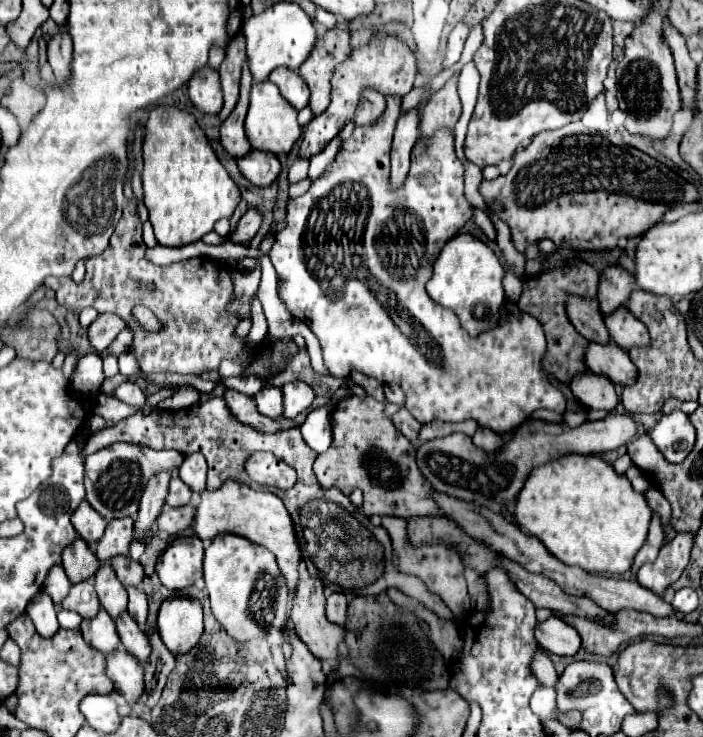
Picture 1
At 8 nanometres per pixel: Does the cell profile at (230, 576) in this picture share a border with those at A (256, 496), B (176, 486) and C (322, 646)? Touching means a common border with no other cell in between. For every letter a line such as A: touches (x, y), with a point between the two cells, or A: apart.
A: touches (265, 549)
B: apart
C: touches (288, 607)

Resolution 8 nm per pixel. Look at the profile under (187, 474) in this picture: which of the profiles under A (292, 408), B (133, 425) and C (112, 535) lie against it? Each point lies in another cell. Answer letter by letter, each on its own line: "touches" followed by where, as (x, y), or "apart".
A: apart
B: touches (206, 464)
C: apart

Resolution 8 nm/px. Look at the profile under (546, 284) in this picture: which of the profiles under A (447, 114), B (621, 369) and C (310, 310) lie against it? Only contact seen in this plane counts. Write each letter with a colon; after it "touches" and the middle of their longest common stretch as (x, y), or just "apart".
A: apart
B: touches (583, 356)
C: touches (544, 338)

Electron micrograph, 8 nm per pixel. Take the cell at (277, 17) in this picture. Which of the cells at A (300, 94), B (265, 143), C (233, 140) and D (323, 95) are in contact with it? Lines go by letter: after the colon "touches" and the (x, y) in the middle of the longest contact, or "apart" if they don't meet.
A: touches (284, 66)
B: touches (260, 81)
C: touches (249, 69)
D: touches (309, 53)

